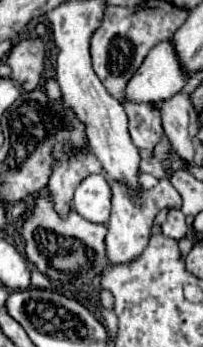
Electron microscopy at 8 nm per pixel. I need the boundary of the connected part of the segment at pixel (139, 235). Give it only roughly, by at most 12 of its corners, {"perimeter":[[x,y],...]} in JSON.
{"perimeter":[[170,179],[128,193],[112,185],[112,215],[104,239],[108,263],[140,257],[154,217],[182,207]]}

